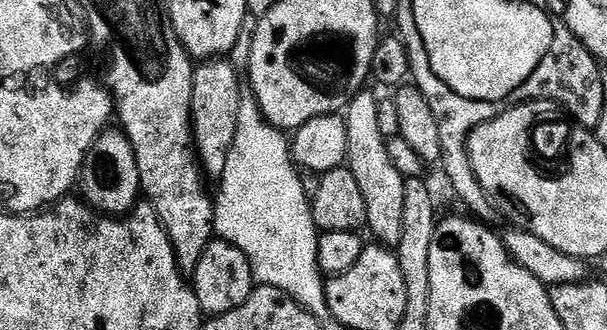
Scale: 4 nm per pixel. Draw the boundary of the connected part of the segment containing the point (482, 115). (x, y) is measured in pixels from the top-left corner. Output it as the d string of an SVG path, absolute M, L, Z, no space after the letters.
M422 47L422 51L418 51L418 53L416 51L409 52L408 58L412 64L410 73L414 78L415 88L419 89L420 94L430 103L430 107L440 123L439 164L441 166L444 165L444 173L448 176L448 181L452 184L453 191L460 196L461 201L470 209L468 211L479 218L488 219L484 217L494 213L494 205L486 196L482 183L476 178L476 172L468 154L468 139L479 125L492 121L508 109L514 108L516 105L514 103L514 91L506 93L506 103L504 103L502 95L500 97L476 97L476 101L472 99L472 103L470 103L470 101L464 101L464 99L458 99L456 95L452 95L442 83L438 83L432 77L432 73L428 69L428 61L434 61L430 47Z

